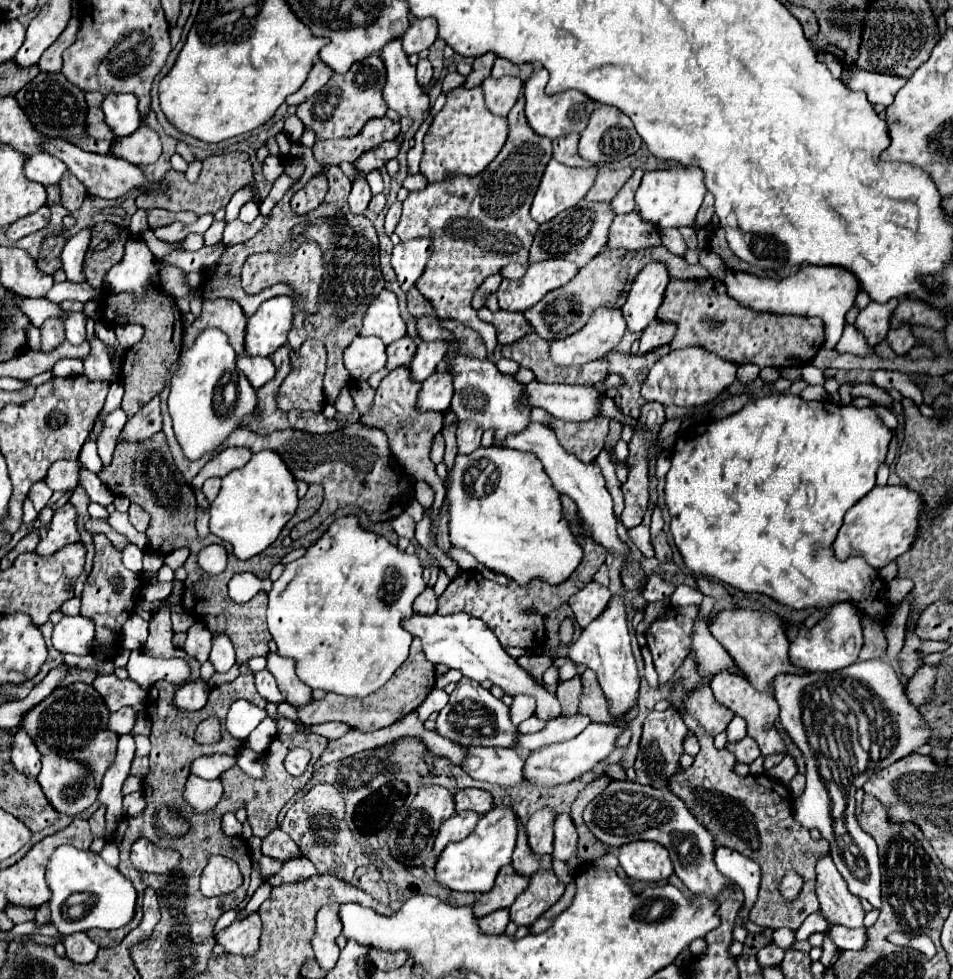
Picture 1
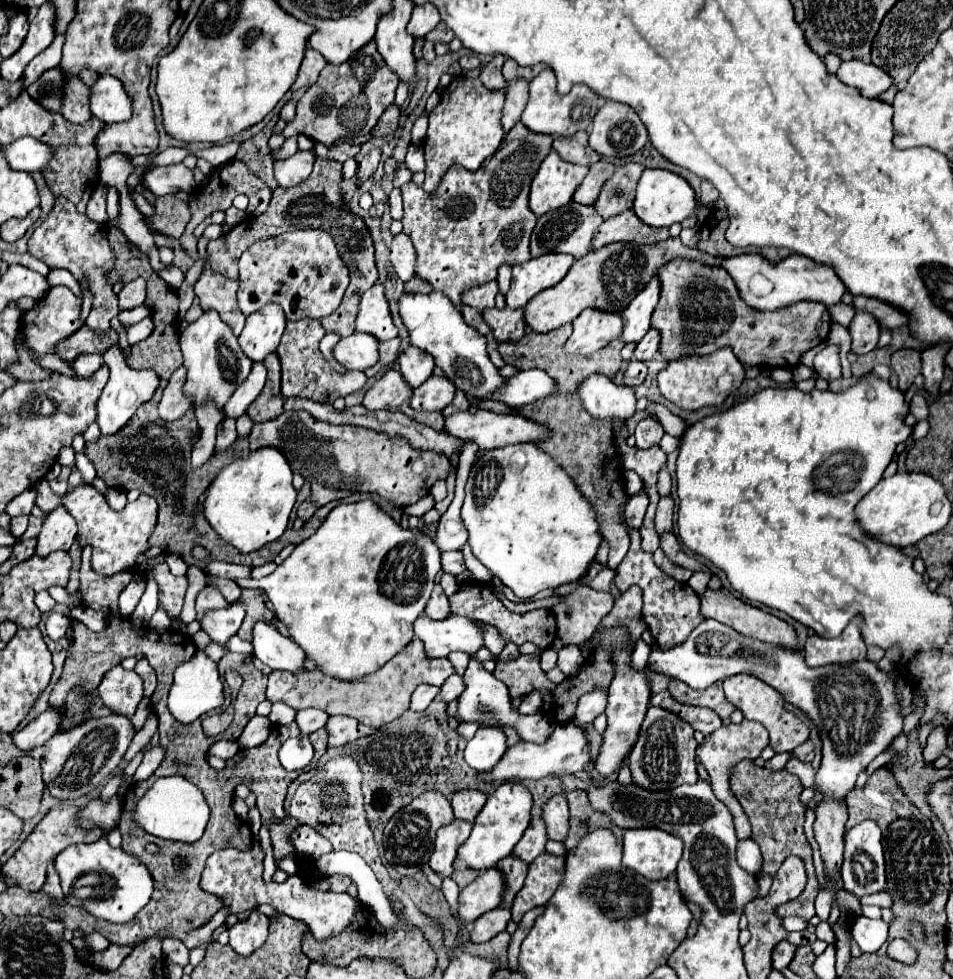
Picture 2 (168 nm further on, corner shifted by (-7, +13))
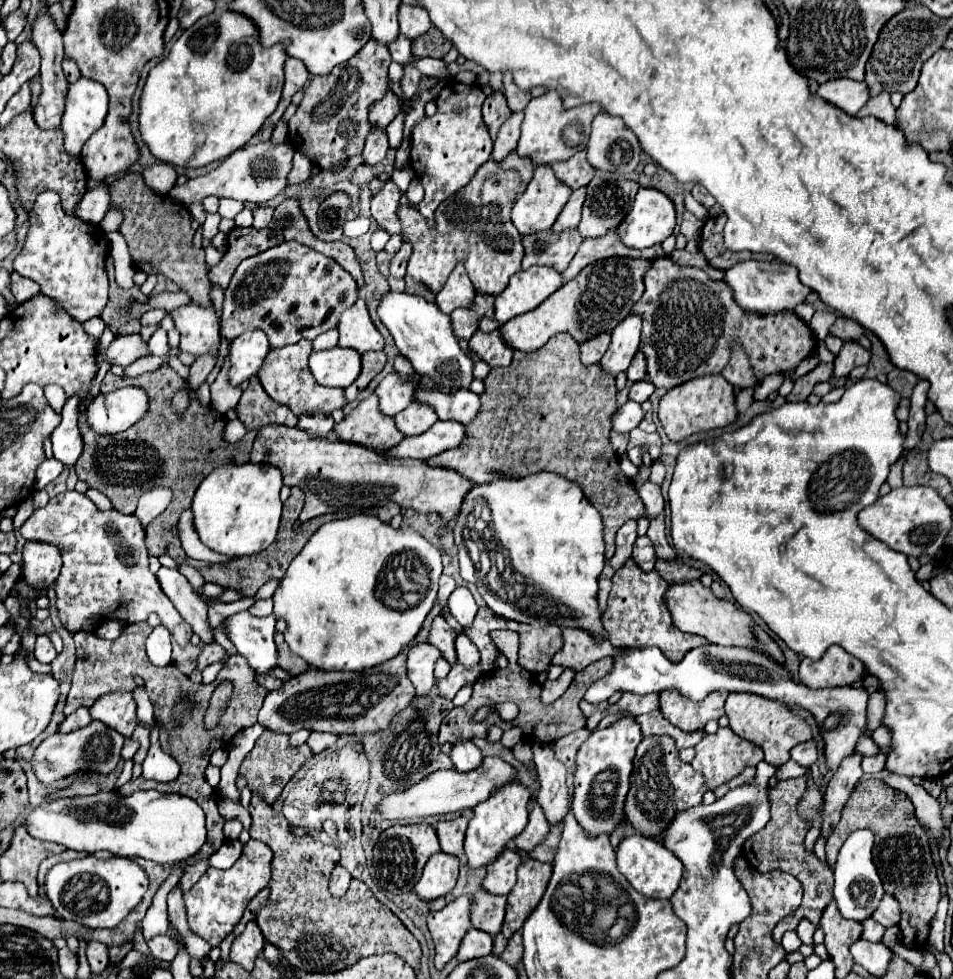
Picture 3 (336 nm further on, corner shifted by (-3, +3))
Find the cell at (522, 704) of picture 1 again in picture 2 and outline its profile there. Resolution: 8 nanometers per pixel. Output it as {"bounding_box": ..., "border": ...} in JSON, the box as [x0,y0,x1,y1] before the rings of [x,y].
{"bounding_box":[518,689,542,715],"border":[[[534,689],[534,691],[530,691],[528,695],[524,695],[518,709],[520,709],[520,713],[526,713],[526,715],[538,713],[538,711],[542,709],[542,695],[540,695],[540,691]]]}

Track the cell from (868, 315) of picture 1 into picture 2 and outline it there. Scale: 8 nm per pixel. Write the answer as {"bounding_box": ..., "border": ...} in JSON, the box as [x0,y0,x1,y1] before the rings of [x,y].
{"bounding_box":[850,311,880,355],"border":[[[856,311],[856,317],[850,323],[850,335],[852,335],[852,351],[862,355],[876,347],[880,337],[880,325],[876,317],[868,311]]]}

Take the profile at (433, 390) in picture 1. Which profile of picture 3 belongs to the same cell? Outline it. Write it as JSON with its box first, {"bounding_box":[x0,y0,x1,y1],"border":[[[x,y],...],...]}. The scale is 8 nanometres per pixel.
{"bounding_box":[394,405,436,437],"border":[[[410,405],[394,417],[396,427],[404,437],[422,435],[436,423],[436,419],[436,413],[432,413],[432,409],[424,409],[424,405]]]}

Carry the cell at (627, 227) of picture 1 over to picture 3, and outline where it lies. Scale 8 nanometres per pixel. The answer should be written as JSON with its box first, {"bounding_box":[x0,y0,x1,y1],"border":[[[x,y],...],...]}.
{"bounding_box":[562,231,664,283],"border":[[[616,231],[606,233],[604,237],[596,237],[596,239],[584,239],[578,253],[574,255],[574,259],[570,261],[568,269],[562,271],[564,283],[574,279],[586,265],[596,263],[600,259],[608,259],[608,257],[642,257],[642,259],[652,259],[652,257],[662,257],[664,251],[660,245],[654,245],[652,249],[642,249],[642,251],[632,251],[624,245],[620,245],[620,241],[616,241]]]}

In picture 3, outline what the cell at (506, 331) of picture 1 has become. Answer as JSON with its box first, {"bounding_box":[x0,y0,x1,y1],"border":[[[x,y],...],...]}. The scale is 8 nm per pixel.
{"bounding_box":[468,329,512,367],"border":[[[498,329],[492,333],[476,331],[468,347],[490,367],[506,367],[512,361],[512,349],[502,341]]]}

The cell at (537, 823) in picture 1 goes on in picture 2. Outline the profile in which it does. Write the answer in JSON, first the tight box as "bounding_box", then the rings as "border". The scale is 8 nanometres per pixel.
{"bounding_box":[516,815,548,863],"border":[[[534,815],[528,831],[522,835],[520,843],[516,845],[516,855],[528,863],[532,863],[540,853],[546,851],[546,843],[548,843],[548,835],[546,835],[546,823],[542,819],[542,815]]]}

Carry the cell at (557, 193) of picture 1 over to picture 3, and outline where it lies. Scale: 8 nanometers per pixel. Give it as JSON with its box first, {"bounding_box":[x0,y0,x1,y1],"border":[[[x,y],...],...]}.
{"bounding_box":[512,165,570,235],"border":[[[538,165],[524,195],[512,207],[512,223],[520,235],[546,231],[554,225],[558,213],[570,197],[570,189],[560,183],[552,169]]]}

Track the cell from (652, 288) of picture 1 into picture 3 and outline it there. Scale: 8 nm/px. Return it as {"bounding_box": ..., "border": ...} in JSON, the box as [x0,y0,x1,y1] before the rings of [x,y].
{"bounding_box":[600,315,640,377],"border":[[[628,315],[612,331],[612,343],[600,361],[604,373],[616,377],[620,371],[626,371],[632,357],[638,351],[638,343],[640,343],[640,317]]]}

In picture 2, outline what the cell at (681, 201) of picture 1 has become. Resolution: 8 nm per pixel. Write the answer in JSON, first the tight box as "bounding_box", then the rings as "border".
{"bounding_box":[634,169,710,227],"border":[[[644,169],[638,187],[636,187],[636,199],[634,199],[634,213],[652,227],[670,227],[672,223],[682,223],[686,217],[694,215],[696,225],[700,227],[704,219],[710,215],[710,209],[698,205],[696,193],[690,187],[690,183],[666,169]]]}

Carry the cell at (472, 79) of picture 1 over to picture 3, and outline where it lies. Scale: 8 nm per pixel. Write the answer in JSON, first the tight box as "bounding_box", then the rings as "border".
{"bounding_box":[482,91,512,139],"border":[[[496,91],[492,97],[486,97],[484,107],[482,107],[482,117],[484,117],[484,123],[486,123],[488,133],[490,133],[492,139],[496,139],[498,129],[508,119],[508,115],[512,115],[512,111],[508,109],[506,99],[504,99],[502,93]]]}

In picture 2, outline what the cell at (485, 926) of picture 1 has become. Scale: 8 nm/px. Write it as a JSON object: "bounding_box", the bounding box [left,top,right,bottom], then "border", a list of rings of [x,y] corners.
{"bounding_box":[472,907,510,943],"border":[[[498,907],[498,909],[486,911],[484,915],[480,915],[480,917],[474,921],[472,941],[474,941],[474,943],[490,941],[494,935],[498,935],[500,931],[506,929],[508,921],[510,921],[510,909],[506,909],[506,907]]]}

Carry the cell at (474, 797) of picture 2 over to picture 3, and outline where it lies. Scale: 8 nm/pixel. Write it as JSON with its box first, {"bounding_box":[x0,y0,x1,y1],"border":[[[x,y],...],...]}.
{"bounding_box":[436,817,468,857],"border":[[[458,817],[454,821],[442,821],[436,825],[436,835],[440,841],[440,849],[448,855],[462,857],[464,855],[464,833],[468,819]]]}

